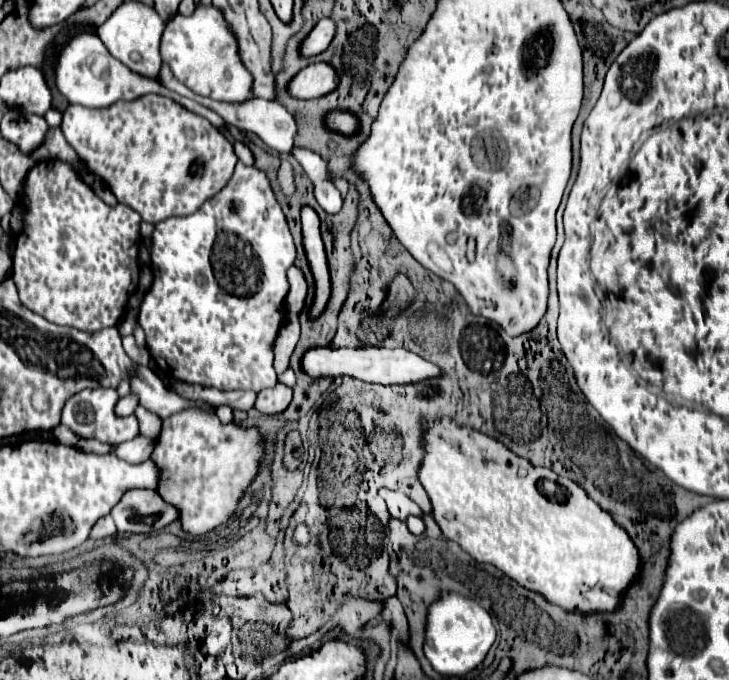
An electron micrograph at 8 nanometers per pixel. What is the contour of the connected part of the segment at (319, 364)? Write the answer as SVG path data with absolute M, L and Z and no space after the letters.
M314 347L302 357L302 371L310 377L354 377L366 383L380 385L406 385L420 383L424 379L442 377L442 369L420 355L406 349L386 349L386 347L366 347L366 349L346 349L346 347Z

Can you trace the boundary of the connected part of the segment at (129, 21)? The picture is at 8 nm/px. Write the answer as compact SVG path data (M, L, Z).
M124 3L124 7L116 9L110 19L96 29L98 37L106 45L106 49L122 61L132 71L138 71L140 75L158 77L162 59L160 59L160 37L164 31L164 21L158 17L158 13L142 3Z

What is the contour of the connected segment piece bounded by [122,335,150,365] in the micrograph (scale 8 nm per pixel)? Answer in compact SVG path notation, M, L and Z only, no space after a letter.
M130 335L130 337L124 337L122 343L124 343L124 351L128 353L128 357L130 357L132 361L136 361L138 365L148 365L148 363L150 363L148 351L146 351L144 347L140 347L132 335Z

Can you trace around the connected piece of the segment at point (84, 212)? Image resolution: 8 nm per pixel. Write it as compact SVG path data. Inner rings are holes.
M46 159L32 167L32 171L28 173L26 183L24 183L24 205L26 205L26 227L22 233L16 235L16 251L14 251L14 267L12 267L12 281L16 283L20 301L30 311L42 315L44 319L48 319L50 323L56 323L56 325L68 325L68 327L76 327L76 329L88 331L88 333L94 333L94 331L100 331L106 327L116 327L124 315L130 293L138 285L138 247L140 247L140 221L142 221L140 215L120 203L116 207L108 207L106 203L102 203L94 195L94 191L70 169L70 165L60 159Z

